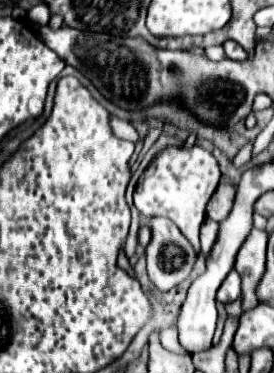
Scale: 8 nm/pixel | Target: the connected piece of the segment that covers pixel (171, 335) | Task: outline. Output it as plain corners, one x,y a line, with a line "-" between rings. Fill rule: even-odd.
168,328
168,330
162,330
162,346
174,354
188,354
182,344
178,342
178,332
176,328

